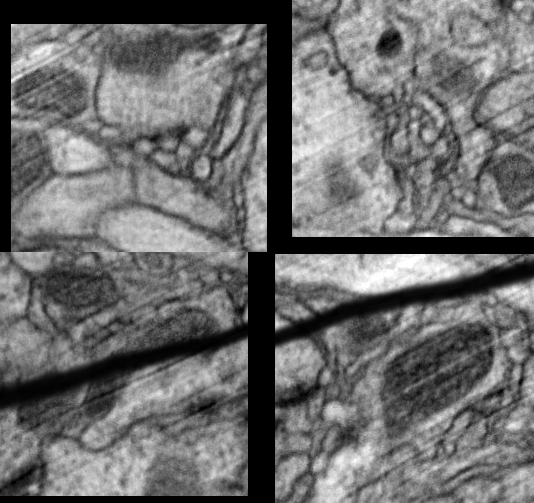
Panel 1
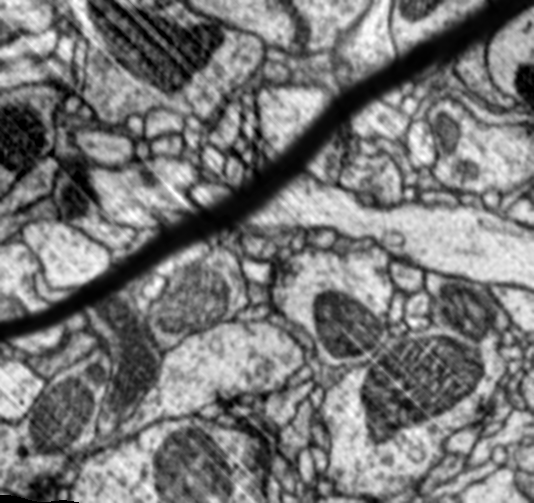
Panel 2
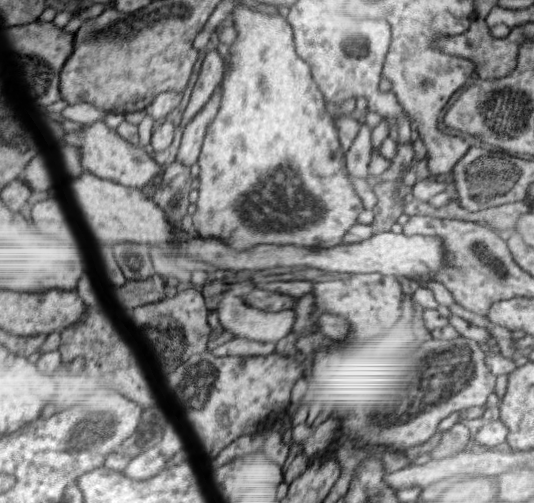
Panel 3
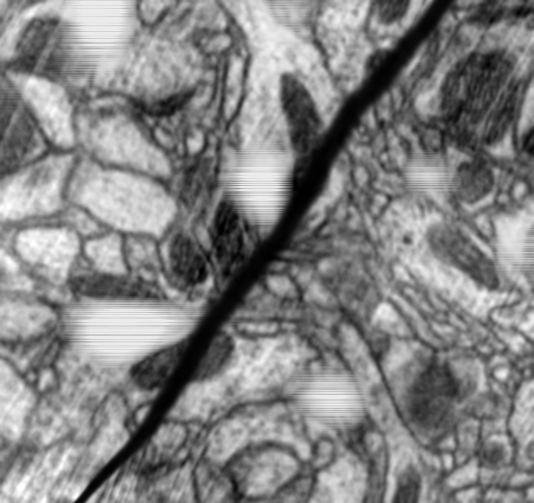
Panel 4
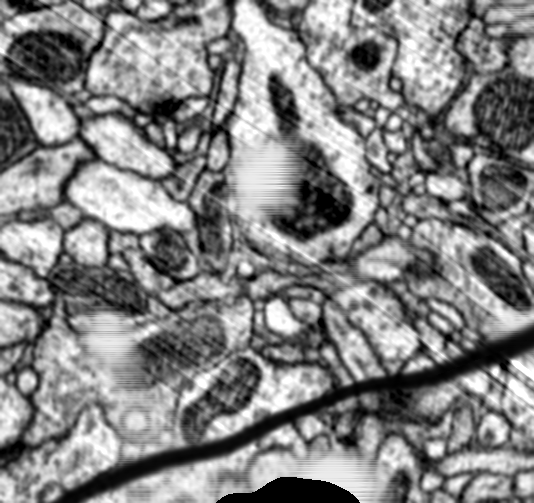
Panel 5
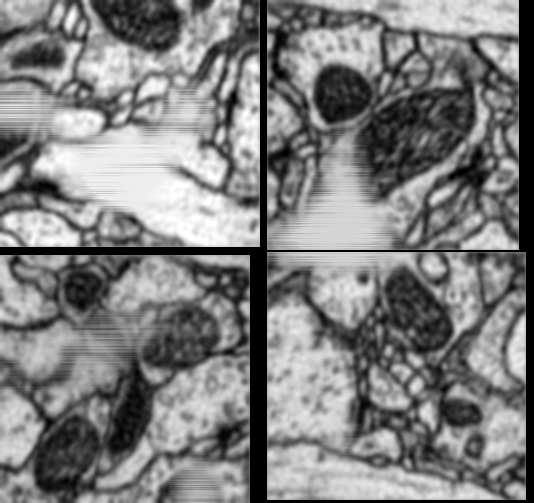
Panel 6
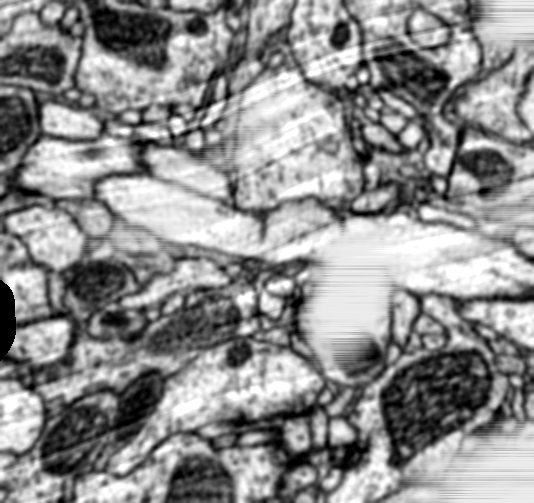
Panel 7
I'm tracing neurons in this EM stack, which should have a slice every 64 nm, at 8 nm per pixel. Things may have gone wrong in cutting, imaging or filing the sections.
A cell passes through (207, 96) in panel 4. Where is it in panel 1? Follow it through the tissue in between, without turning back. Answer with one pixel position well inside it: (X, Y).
(196, 137)

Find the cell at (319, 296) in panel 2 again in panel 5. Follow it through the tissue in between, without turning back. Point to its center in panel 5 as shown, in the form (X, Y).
(375, 310)

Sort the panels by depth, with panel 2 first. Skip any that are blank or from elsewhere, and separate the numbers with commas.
2, 6, 7, 1, 3, 5, 4

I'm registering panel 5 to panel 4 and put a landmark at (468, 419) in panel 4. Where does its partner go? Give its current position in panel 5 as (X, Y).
(462, 398)

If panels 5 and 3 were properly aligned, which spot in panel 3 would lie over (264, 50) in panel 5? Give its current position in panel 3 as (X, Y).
(248, 34)

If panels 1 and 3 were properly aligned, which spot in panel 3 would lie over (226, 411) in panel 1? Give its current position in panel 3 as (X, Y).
(225, 456)

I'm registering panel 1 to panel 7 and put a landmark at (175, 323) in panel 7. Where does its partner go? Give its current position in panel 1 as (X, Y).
(151, 340)

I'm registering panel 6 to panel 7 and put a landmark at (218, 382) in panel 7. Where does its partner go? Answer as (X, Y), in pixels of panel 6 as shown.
(196, 403)

